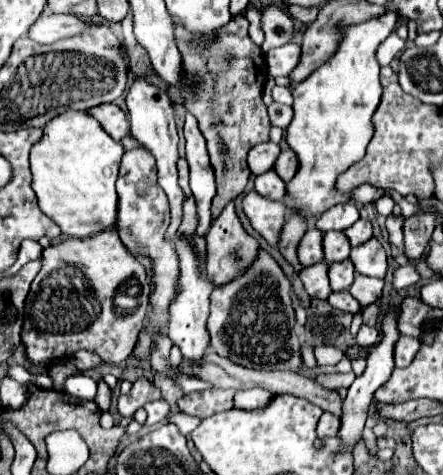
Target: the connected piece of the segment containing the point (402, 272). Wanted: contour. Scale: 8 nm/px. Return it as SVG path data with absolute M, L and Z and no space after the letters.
M414 264L398 268L393 275L393 284L397 290L406 288L406 286L410 286L410 284L416 284L416 282L420 280L420 274L416 272L416 266L414 266Z

